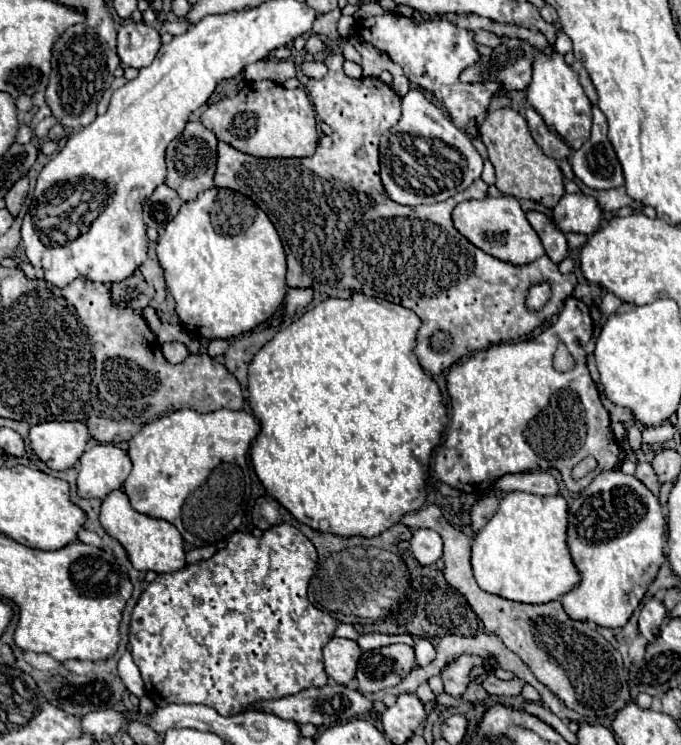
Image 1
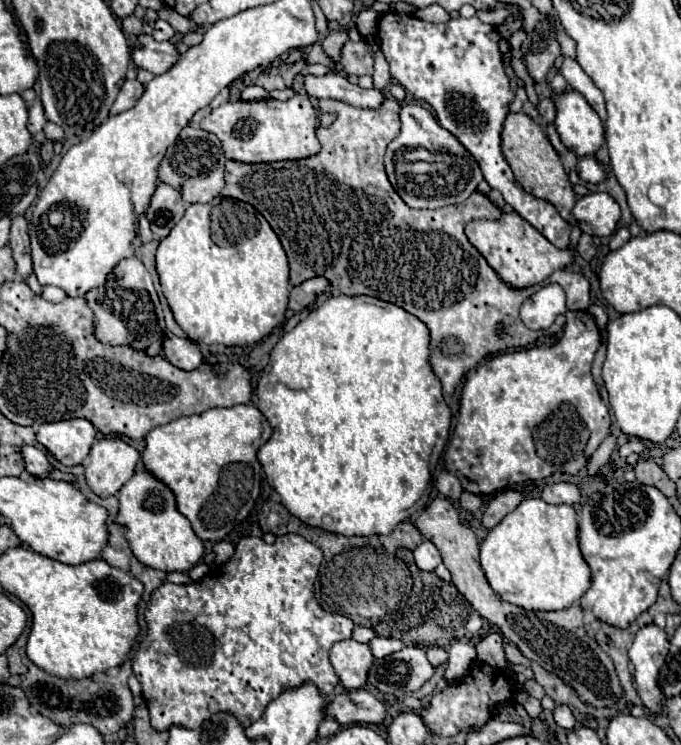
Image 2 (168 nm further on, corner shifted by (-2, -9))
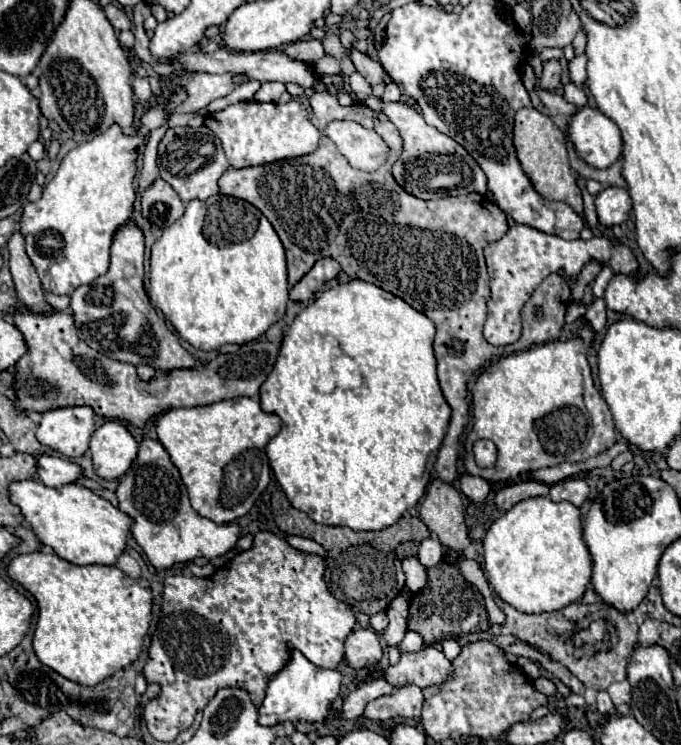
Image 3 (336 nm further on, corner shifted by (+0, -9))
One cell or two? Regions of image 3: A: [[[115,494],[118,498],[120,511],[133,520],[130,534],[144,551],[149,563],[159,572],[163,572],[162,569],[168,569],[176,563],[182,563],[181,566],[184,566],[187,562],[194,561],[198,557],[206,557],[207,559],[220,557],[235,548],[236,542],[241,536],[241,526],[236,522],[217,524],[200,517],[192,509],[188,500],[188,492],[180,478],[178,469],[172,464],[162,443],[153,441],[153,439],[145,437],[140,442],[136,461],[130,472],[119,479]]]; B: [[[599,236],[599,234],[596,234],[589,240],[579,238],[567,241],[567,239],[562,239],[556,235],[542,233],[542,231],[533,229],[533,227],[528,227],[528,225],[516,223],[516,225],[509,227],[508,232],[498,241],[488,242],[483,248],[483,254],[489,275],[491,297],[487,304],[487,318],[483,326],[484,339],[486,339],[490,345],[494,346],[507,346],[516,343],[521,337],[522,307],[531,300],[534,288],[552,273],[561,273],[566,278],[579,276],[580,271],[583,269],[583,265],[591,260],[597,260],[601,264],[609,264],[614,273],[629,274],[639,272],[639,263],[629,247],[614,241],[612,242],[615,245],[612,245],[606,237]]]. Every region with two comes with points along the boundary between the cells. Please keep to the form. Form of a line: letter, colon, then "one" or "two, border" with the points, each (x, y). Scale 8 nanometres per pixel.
A: one
B: one

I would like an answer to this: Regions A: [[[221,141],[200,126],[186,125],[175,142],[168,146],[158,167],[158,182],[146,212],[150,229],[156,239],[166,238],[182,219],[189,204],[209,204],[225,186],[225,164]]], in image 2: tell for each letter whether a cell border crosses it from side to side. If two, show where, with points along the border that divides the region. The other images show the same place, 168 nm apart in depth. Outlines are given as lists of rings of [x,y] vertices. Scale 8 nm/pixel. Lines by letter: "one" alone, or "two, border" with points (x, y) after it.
A: two, border (158, 181), (166, 182), (173, 186), (179, 192), (181, 198), (188, 204)

